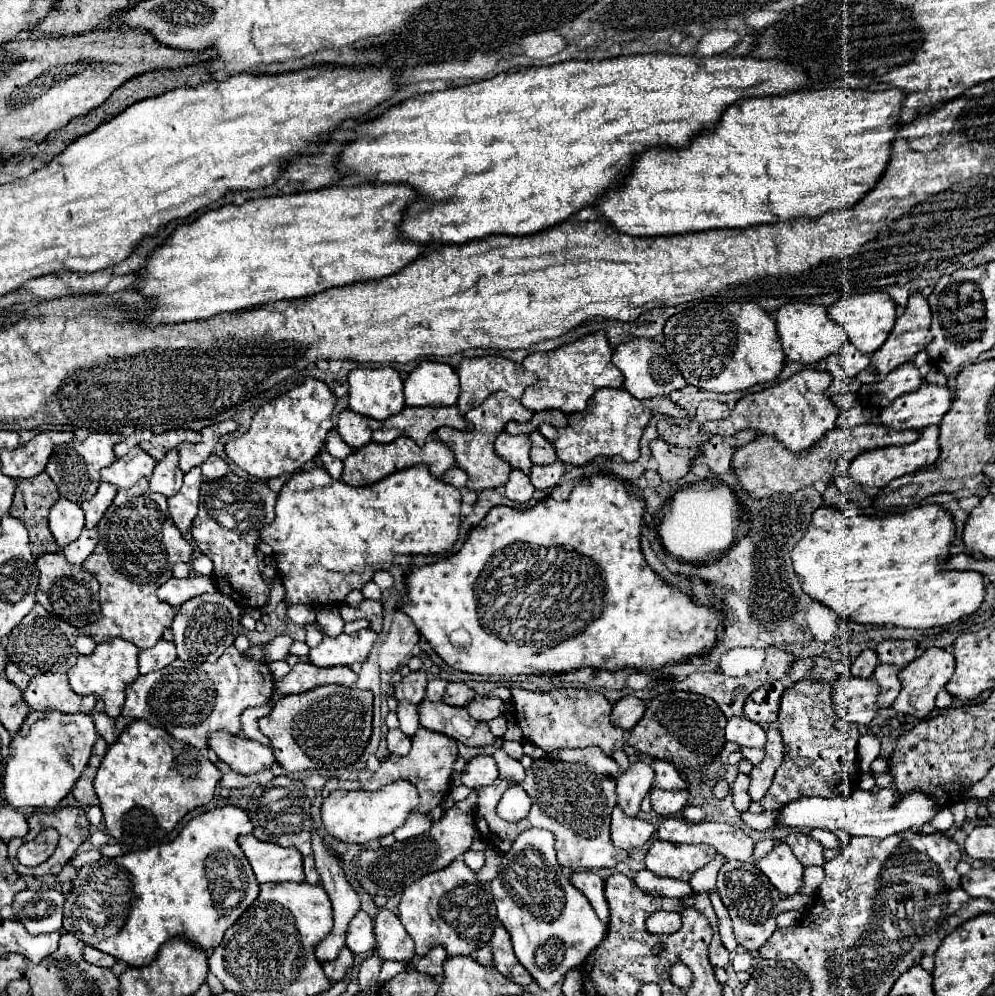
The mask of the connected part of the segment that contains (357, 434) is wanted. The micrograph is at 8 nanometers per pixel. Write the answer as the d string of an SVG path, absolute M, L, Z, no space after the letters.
M344 409L340 415L338 415L338 433L340 437L354 449L360 449L362 445L368 445L372 441L372 431L380 429L380 421L376 419L370 419L370 417L364 417L364 415L358 415L350 409Z

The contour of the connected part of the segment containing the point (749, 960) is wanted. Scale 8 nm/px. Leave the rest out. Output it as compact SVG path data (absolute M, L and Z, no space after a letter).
M748 952L740 953L733 958L732 965L736 972L747 972L753 966L753 958Z

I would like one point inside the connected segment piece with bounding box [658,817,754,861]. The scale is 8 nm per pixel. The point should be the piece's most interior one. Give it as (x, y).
(734, 843)

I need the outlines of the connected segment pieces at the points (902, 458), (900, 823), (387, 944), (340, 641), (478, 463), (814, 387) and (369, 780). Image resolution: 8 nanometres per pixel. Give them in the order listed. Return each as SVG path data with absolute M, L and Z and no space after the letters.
M938 425L926 427L922 429L922 435L916 443L910 445L902 445L902 447L882 447L882 449L872 449L872 451L864 451L860 453L852 465L850 465L850 475L856 483L860 485L868 485L868 487L886 487L892 479L904 475L904 473L914 473L922 467L932 465L940 455L940 447L938 447Z
M856 789L852 795L846 797L832 797L832 799L822 799L822 797L800 797L798 801L792 801L784 807L780 815L780 825L788 827L820 827L828 831L844 829L850 835L858 837L888 837L906 829L918 829L920 825L928 823L936 815L936 805L924 797L924 793L908 793L908 795L898 795L896 791L890 789L880 789L876 795L870 791Z
M380 907L376 921L374 921L376 941L378 949L376 953L382 959L394 959L394 961L408 961L414 955L414 941L402 927L396 913L392 913L388 907Z
M362 629L354 635L342 633L338 637L324 637L324 641L318 647L310 649L308 657L318 667L364 663L376 637L378 633L374 633L372 629Z
M492 393L482 405L478 407L472 407L468 413L466 413L466 419L472 421L468 431L456 431L456 429L450 429L450 427L440 427L436 431L436 435L440 437L440 441L444 441L456 455L456 461L458 461L458 467L464 469L468 473L468 489L472 491L482 491L482 489L494 489L494 487L500 487L500 485L506 485L508 481L508 475L512 471L512 467L508 465L508 461L504 461L502 457L496 455L494 451L494 439L500 431L504 431L504 425L510 421L510 419L516 419L516 421L528 421L530 417L534 415L534 411L526 409L524 405L520 405L518 401L514 399L508 399L506 395L498 395L498 393Z
M802 369L792 377L764 389L758 393L748 393L742 397L732 409L728 419L722 421L706 421L704 431L710 435L734 435L742 429L756 429L758 433L772 435L782 441L792 451L808 449L814 441L824 437L830 429L836 427L840 417L840 407L826 395L832 377L828 371Z
M420 727L416 731L416 735L412 737L412 749L408 755L404 757L386 757L380 763L378 771L368 771L368 769L360 769L360 785L366 791L376 791L382 785L386 785L388 781L396 781L396 779L406 779L410 783L416 785L418 793L420 793L420 805L418 811L420 813L428 813L432 811L436 805L440 805L440 801L444 799L444 795L450 791L450 775L452 775L452 765L458 757L458 745L456 741L452 741L452 737L446 737L442 733L434 733L430 729Z

